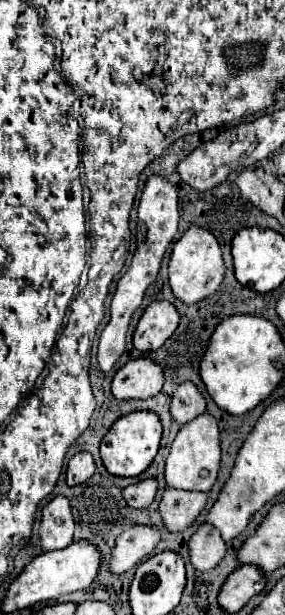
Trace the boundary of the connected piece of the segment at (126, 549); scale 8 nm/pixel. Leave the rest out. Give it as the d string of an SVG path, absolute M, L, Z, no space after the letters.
M134 524L116 538L110 570L122 574L134 568L144 556L152 554L160 542L160 530L150 524Z

